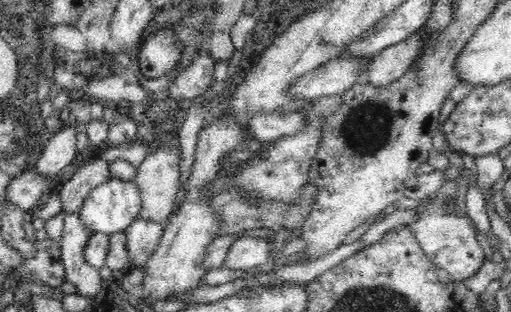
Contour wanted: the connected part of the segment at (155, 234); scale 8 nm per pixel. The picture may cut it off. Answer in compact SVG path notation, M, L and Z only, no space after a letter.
M136 219L126 229L127 249L135 267L142 267L152 257L163 237L164 224Z

